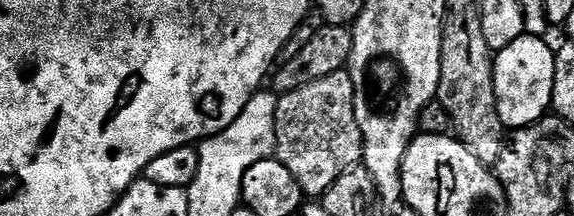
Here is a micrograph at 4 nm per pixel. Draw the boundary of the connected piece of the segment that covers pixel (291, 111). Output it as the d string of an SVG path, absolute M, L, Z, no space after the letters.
M347 69L334 72L330 76L322 76L322 80L310 80L310 84L302 84L302 88L294 88L294 92L279 95L276 104L276 153L274 157L282 164L286 164L286 168L290 168L290 176L298 180L301 190L308 196L322 196L330 188L330 184L334 184L334 180L342 176L342 172L363 163L364 141L362 132L358 128L358 116L354 116L354 80L349 76Z

